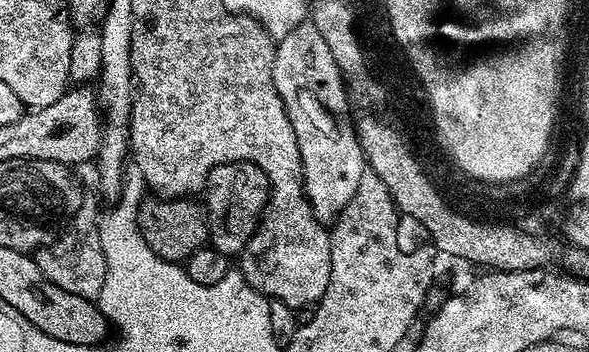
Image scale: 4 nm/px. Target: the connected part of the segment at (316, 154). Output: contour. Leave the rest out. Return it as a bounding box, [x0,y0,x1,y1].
[272,20,364,223]

